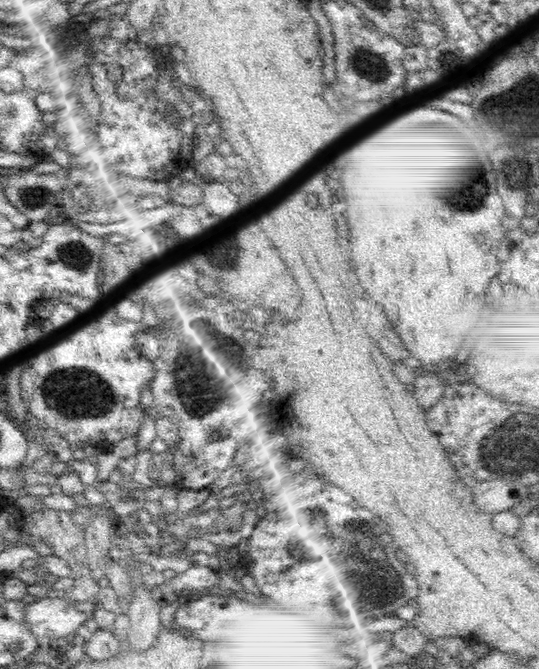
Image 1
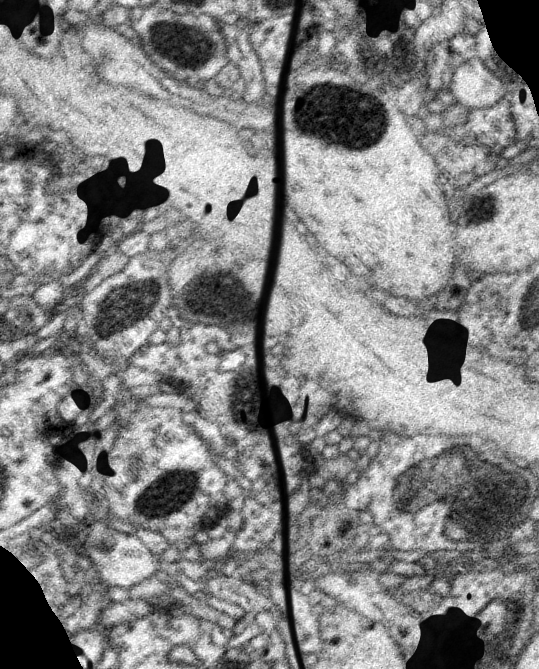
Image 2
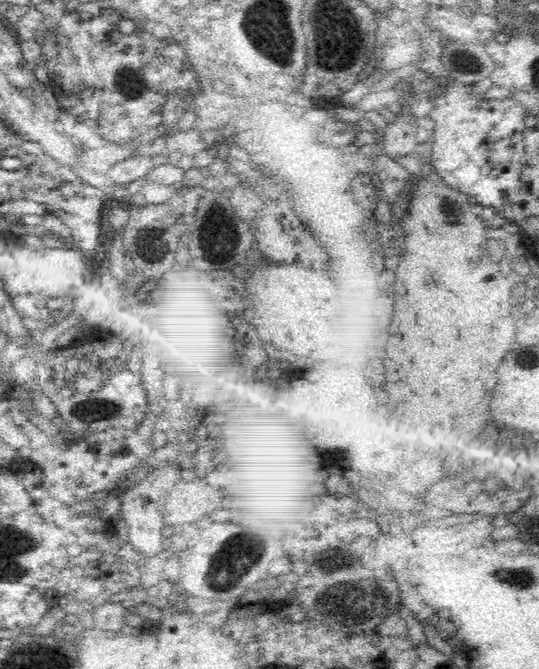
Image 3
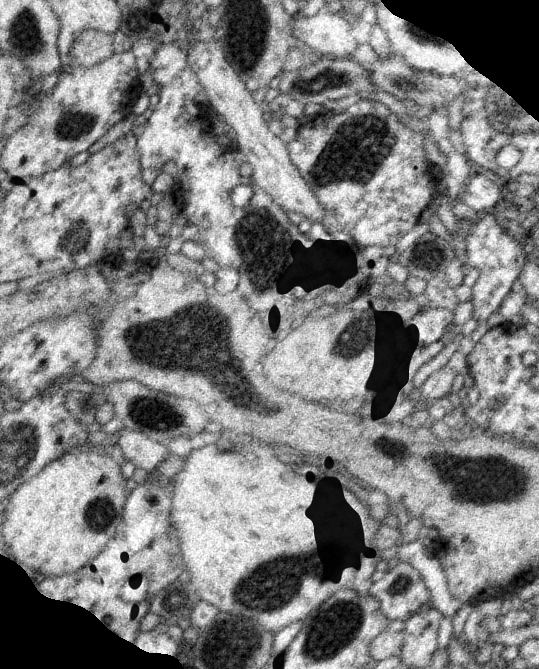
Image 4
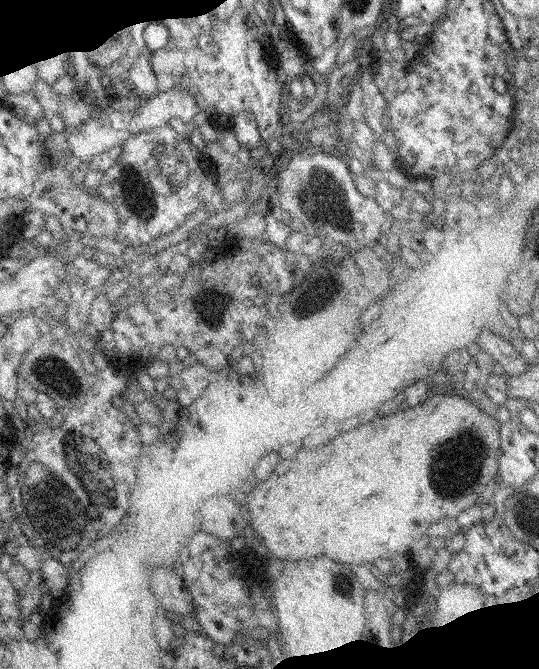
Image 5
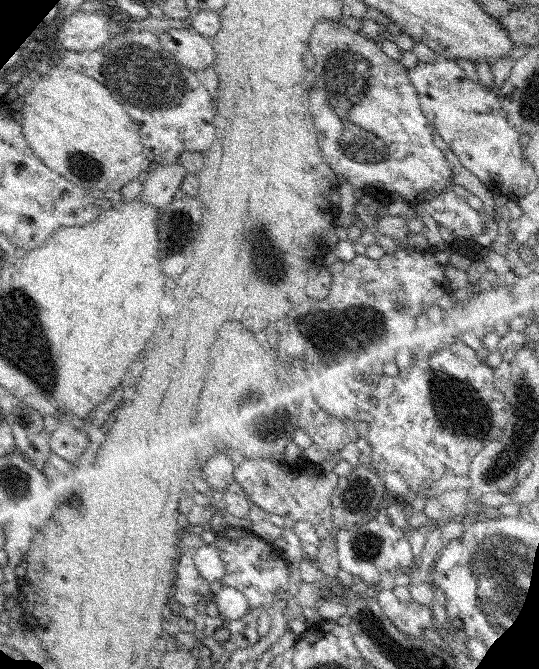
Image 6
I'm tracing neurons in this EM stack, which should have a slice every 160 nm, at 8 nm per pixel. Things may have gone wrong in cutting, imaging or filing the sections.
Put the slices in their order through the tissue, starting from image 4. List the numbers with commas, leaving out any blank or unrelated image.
4, 6, 1, 2, 5, 3

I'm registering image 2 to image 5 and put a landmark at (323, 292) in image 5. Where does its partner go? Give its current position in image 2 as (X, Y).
(231, 291)

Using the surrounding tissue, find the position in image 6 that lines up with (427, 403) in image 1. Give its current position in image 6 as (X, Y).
(193, 162)

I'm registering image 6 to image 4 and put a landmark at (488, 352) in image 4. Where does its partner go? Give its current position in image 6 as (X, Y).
(261, 551)

